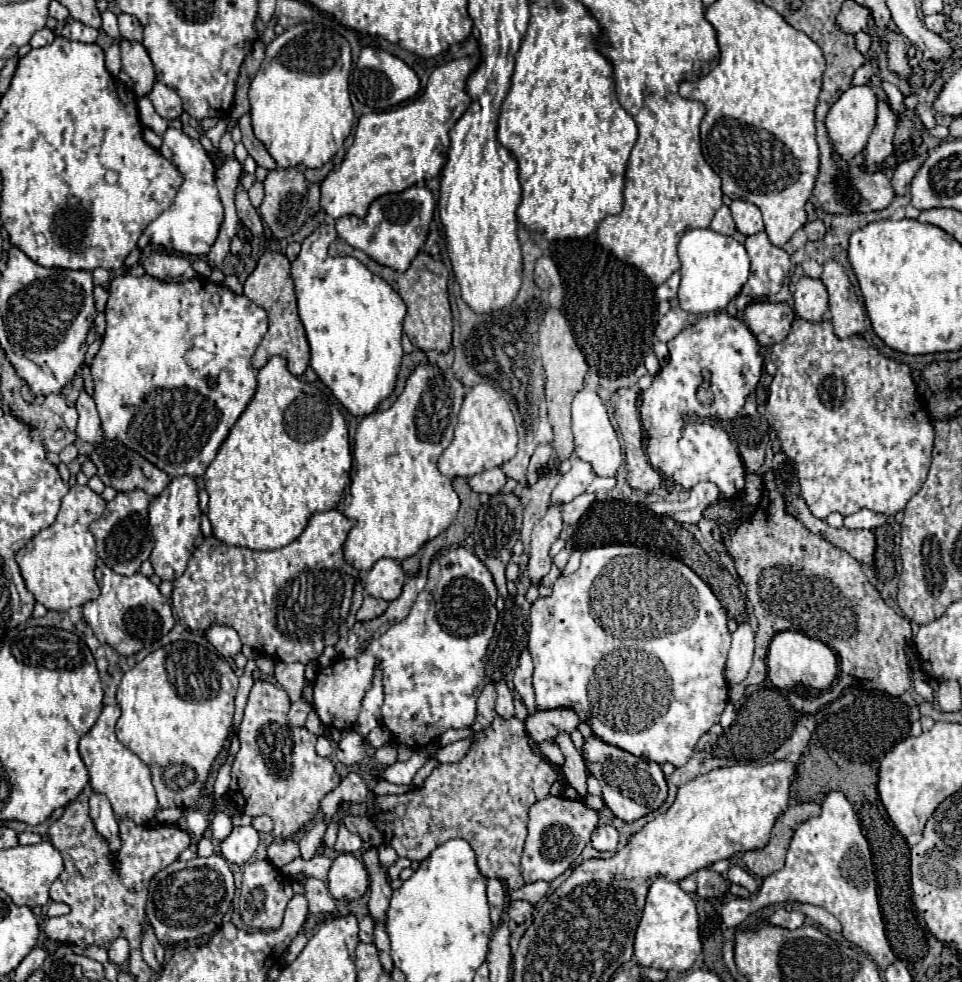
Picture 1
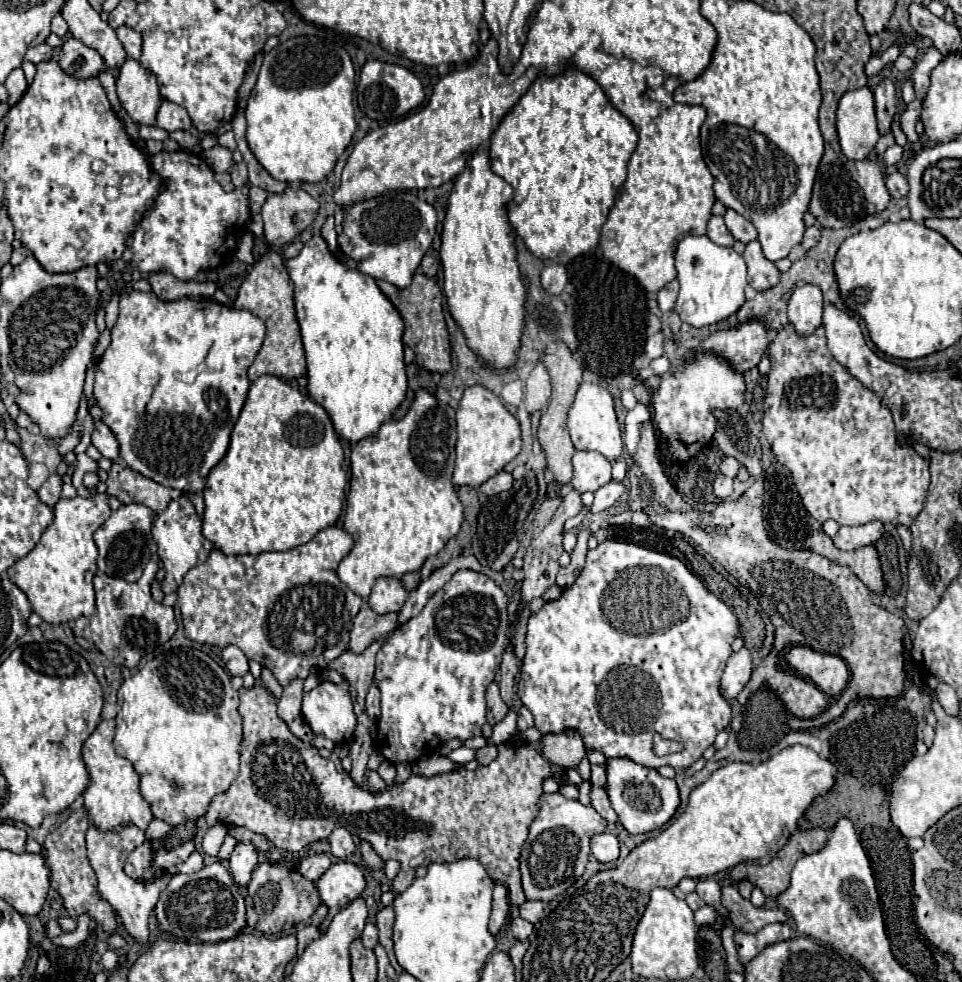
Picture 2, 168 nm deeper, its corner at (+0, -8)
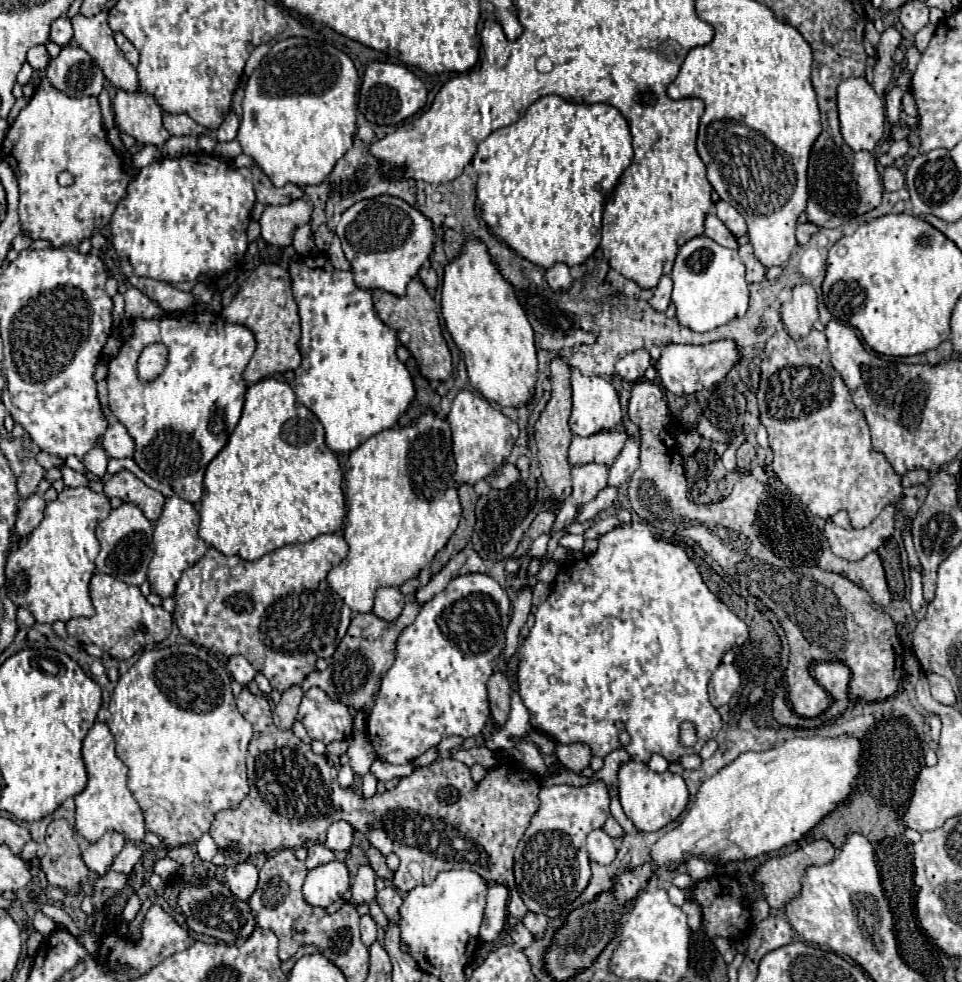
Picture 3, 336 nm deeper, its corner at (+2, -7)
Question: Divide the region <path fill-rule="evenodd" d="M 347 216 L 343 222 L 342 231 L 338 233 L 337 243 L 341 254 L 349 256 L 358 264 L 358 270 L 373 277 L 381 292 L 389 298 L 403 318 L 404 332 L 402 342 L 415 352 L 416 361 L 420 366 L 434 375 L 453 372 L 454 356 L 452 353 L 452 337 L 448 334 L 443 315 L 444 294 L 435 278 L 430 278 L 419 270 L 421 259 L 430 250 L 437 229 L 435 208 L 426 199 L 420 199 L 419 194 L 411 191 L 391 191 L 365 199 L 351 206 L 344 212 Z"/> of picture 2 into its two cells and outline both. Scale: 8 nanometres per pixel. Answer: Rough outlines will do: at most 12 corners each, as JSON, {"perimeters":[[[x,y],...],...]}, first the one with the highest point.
{"perimeters":[[[419,194],[344,212],[337,243],[358,270],[409,286],[437,229]],[[421,270],[376,280],[403,318],[402,342],[434,375],[453,372],[444,294]]]}

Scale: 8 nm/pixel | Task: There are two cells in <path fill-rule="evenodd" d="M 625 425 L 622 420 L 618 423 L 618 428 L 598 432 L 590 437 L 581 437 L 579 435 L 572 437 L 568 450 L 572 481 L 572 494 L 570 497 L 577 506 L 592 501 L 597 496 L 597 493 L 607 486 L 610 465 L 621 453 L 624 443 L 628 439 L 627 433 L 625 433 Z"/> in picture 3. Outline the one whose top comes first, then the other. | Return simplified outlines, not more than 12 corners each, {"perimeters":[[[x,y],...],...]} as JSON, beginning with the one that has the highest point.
{"perimeters":[[[618,428],[574,435],[569,464],[612,465],[628,439]],[[571,466],[573,502],[592,501],[607,486],[610,466]]]}

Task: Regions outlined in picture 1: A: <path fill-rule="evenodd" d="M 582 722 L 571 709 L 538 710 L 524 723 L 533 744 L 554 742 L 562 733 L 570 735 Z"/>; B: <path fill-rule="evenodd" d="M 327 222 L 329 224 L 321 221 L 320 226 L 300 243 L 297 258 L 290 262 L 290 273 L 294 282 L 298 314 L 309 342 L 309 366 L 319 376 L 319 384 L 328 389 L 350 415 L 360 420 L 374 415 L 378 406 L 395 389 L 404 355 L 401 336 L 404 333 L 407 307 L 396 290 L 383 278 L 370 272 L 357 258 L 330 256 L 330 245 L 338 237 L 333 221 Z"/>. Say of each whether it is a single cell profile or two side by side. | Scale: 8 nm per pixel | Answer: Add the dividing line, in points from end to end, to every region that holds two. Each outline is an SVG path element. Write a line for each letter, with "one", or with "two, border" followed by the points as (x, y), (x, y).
A: one
B: one

